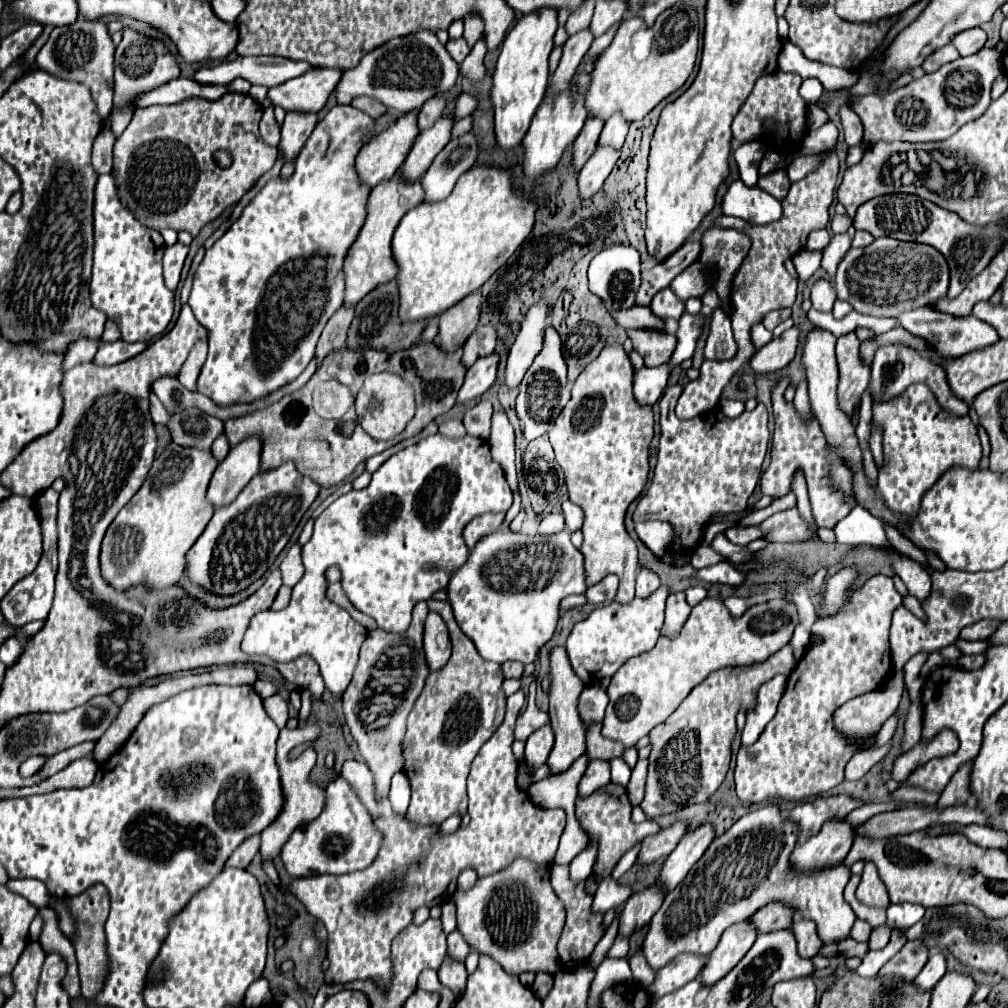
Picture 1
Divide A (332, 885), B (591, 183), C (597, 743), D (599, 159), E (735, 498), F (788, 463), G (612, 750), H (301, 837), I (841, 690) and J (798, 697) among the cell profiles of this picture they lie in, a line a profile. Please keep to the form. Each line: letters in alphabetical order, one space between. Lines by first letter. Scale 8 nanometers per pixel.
A
B D
C G
E
F
H
I J

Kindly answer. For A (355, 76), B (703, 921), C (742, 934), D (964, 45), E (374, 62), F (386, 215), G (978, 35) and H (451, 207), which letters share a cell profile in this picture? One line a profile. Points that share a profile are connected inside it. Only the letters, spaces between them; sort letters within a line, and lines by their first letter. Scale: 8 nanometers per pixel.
A E
B
C
D G
F
H

